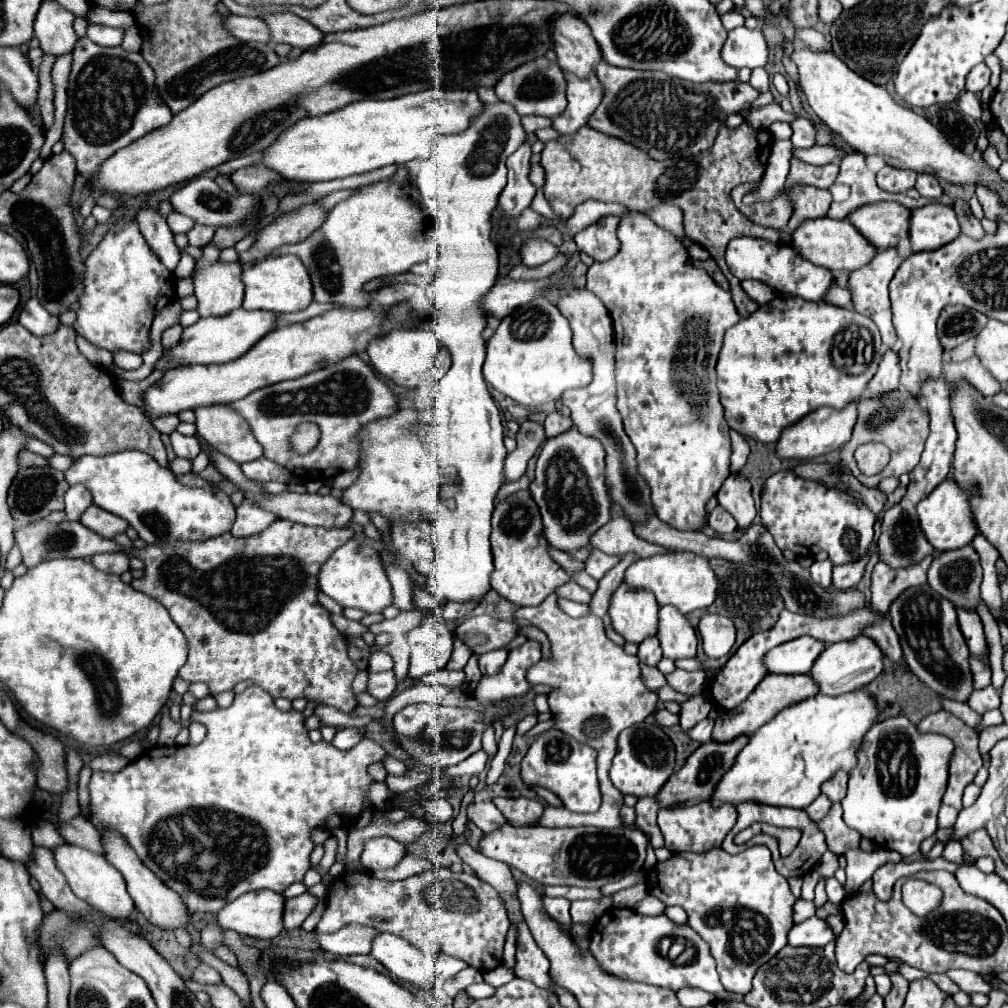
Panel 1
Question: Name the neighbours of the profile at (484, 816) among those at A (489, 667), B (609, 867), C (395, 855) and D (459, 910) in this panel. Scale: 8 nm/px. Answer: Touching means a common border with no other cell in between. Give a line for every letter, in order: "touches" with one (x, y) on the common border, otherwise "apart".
A: apart
B: touches (496, 828)
C: apart
D: apart

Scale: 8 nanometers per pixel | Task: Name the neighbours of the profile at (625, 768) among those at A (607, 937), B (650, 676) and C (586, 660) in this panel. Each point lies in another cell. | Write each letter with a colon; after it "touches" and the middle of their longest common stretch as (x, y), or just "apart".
A: apart
B: apart
C: touches (614, 755)

